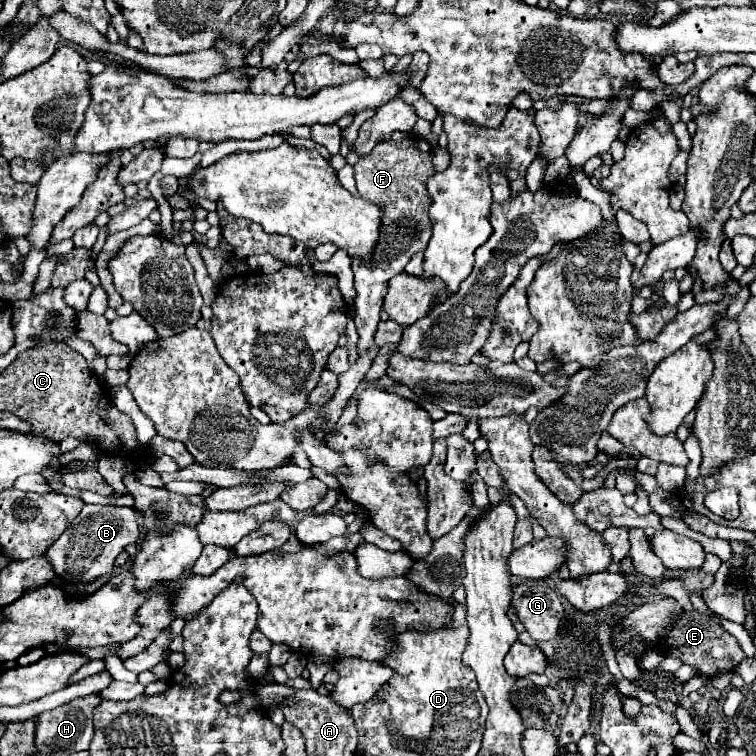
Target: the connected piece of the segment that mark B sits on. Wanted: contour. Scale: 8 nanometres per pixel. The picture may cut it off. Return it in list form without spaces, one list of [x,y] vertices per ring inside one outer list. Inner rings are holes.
[[[86,506],[64,534],[46,552],[58,576],[72,582],[90,582],[112,570],[116,556],[126,544],[138,542],[140,512],[134,508],[116,506]]]

